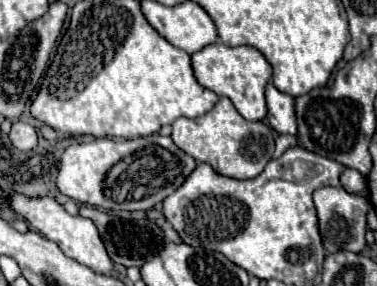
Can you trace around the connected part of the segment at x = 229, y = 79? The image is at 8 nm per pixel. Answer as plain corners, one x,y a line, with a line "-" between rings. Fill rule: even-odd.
214,43
192,55
192,67
198,83
214,91
218,97
228,97
244,119
262,121
266,117
268,107
266,107
264,91
272,79
272,65
266,61
266,57
260,51
248,45
226,47
222,43

